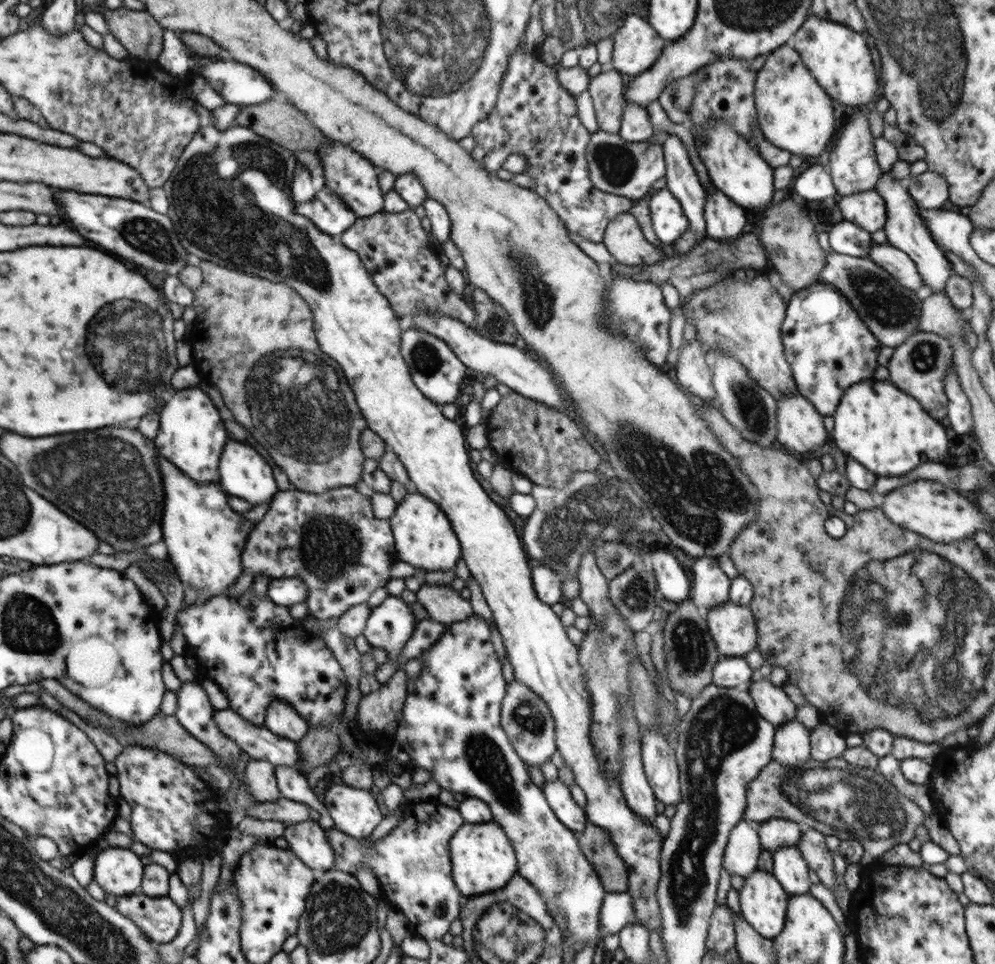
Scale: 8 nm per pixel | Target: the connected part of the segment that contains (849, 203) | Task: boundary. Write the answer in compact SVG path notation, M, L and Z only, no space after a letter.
M876 190L841 196L838 205L844 220L853 222L870 233L884 228L887 219L886 203Z

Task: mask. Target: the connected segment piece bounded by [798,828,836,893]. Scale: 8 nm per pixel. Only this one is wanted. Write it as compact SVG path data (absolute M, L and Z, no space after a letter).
M804 828L802 831L798 843L804 860L809 869L816 872L821 883L834 893L836 874L834 873L833 853L826 847L826 835L813 828Z

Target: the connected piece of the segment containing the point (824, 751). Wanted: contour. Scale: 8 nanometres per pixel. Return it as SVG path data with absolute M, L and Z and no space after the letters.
M822 722L810 731L810 746L811 758L820 762L840 757L847 748L845 737Z

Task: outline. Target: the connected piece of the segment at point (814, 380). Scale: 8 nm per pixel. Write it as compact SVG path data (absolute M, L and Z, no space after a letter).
M816 282L795 292L786 304L781 331L786 360L791 366L797 389L823 417L833 416L848 387L874 377L874 370L879 365L876 358L882 346L862 322L850 301L829 284Z

